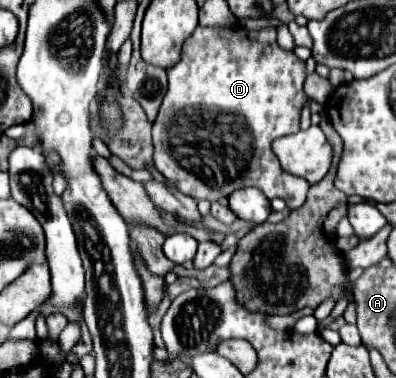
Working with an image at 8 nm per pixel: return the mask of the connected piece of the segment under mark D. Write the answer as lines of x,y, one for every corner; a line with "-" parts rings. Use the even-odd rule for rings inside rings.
244,27
196,29
184,41
180,61
168,71
170,87
152,127
156,169
196,201
206,199
214,203
236,189
258,187
268,199
280,197
290,209
300,207
310,185
304,179
284,173
270,145
278,137
300,131
300,111
308,103
308,95
302,89
304,79
306,63
294,51
284,51
276,43
276,27
260,31
248,31

